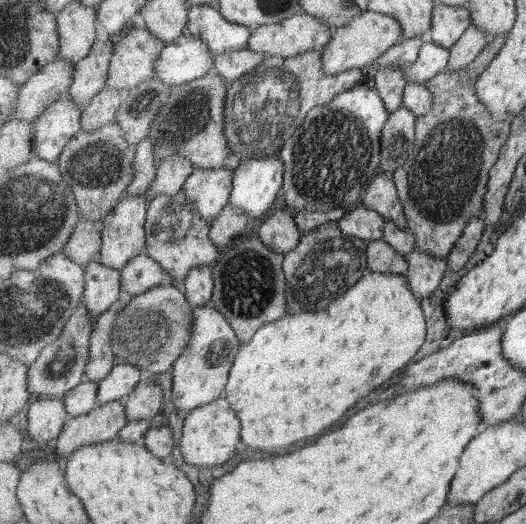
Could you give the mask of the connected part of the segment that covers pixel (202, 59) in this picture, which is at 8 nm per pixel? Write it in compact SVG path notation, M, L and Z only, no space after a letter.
M187 32L165 45L155 63L156 79L162 79L164 85L181 87L213 73L217 67L215 58L208 43Z

